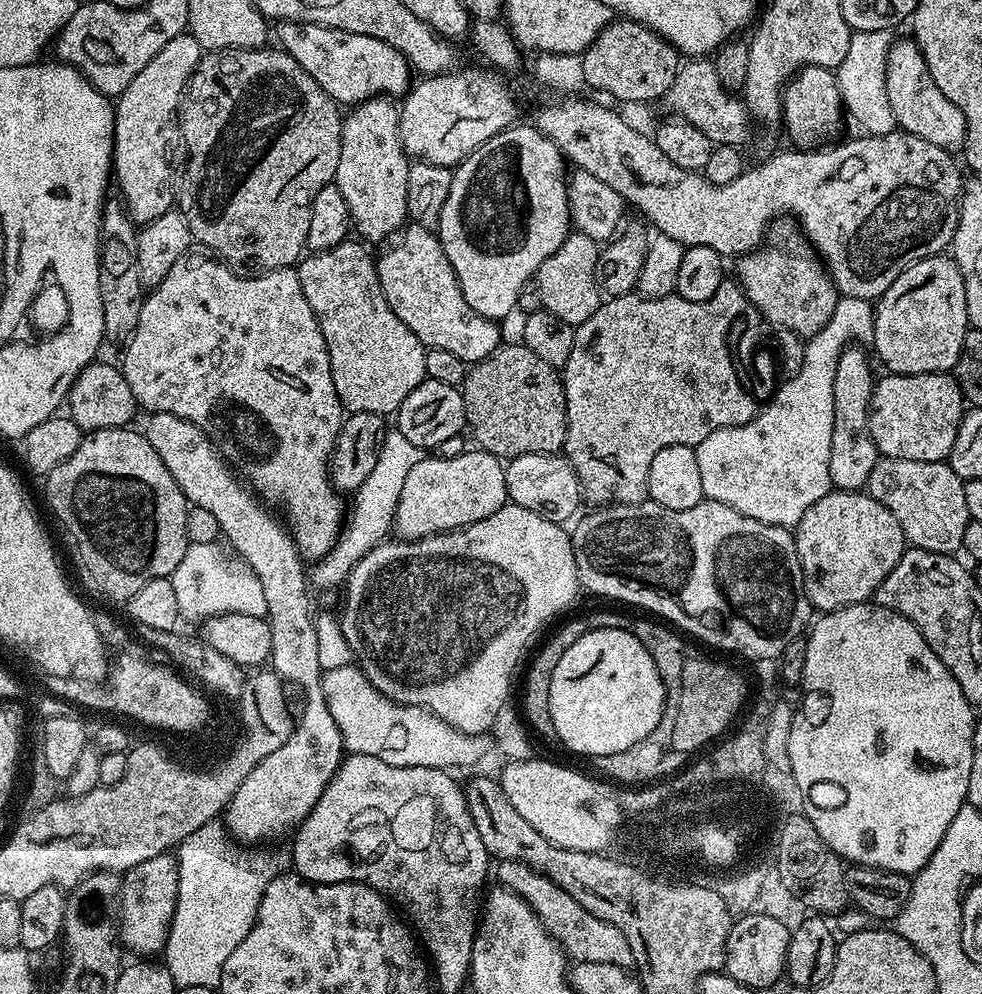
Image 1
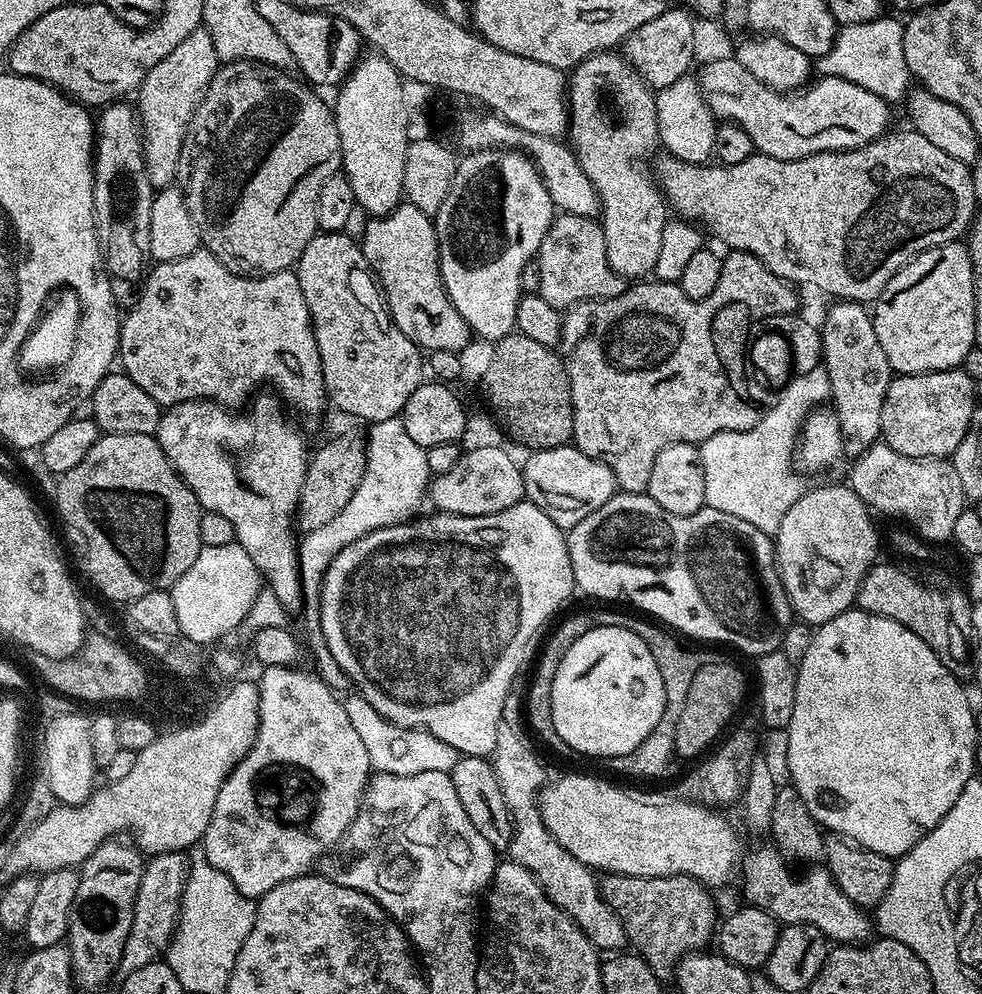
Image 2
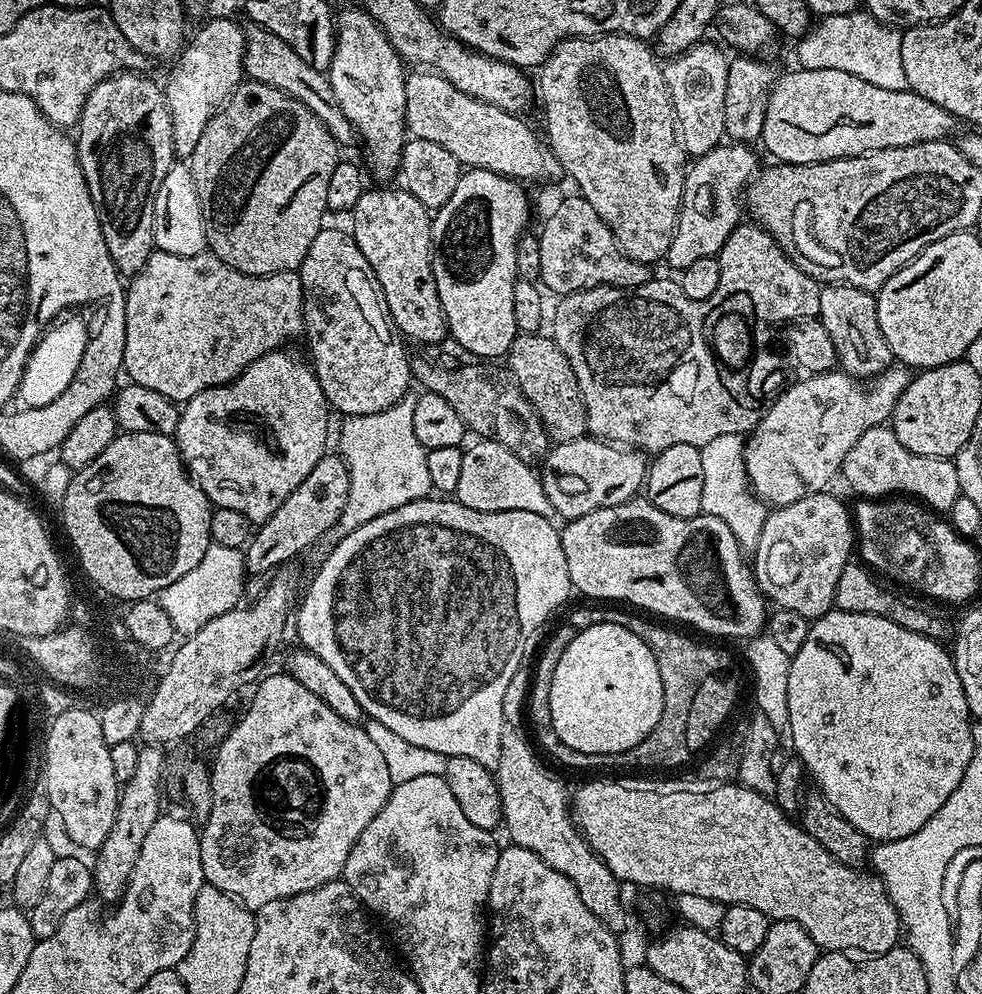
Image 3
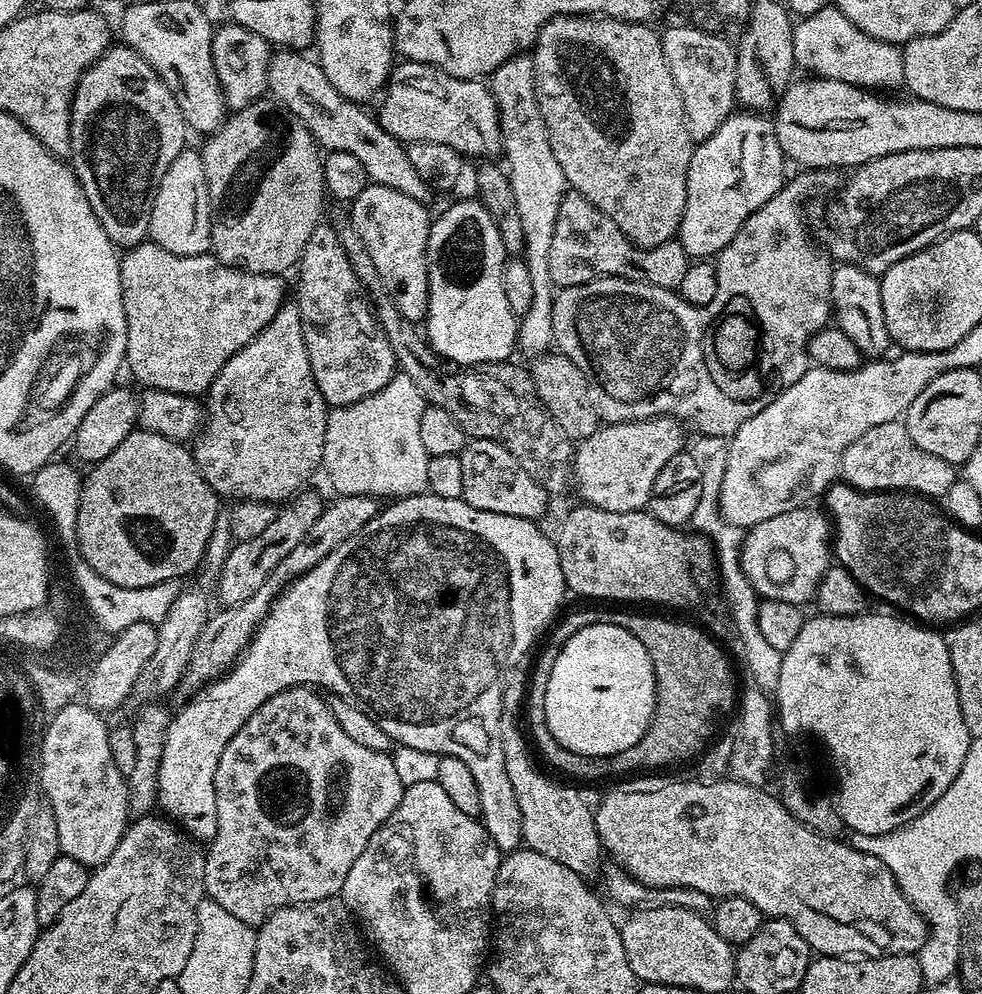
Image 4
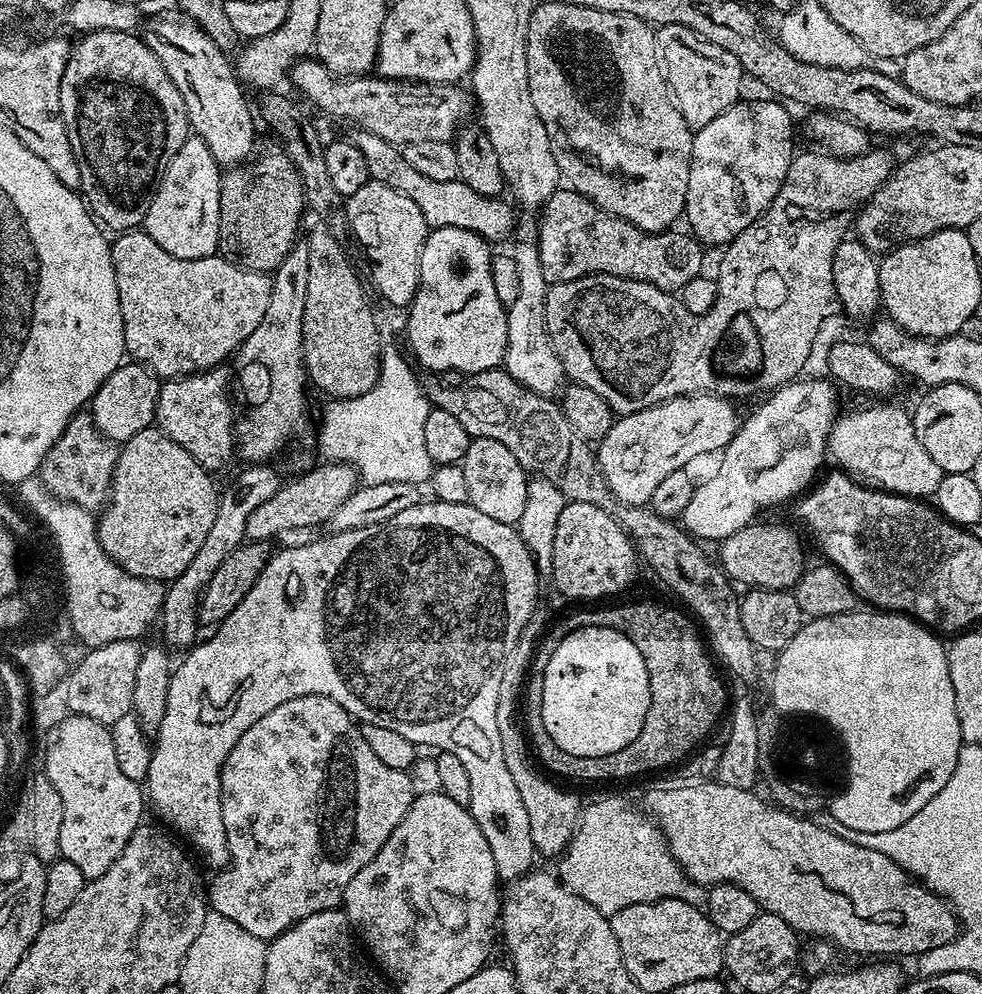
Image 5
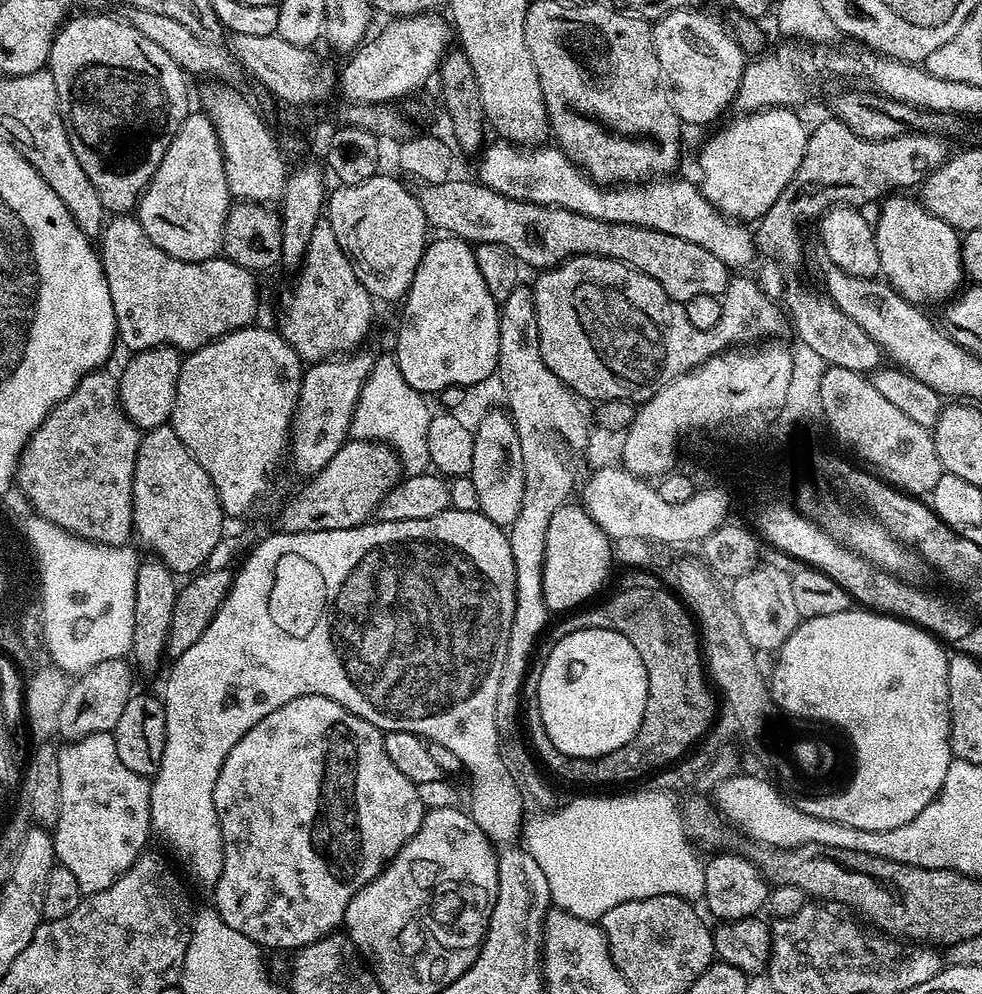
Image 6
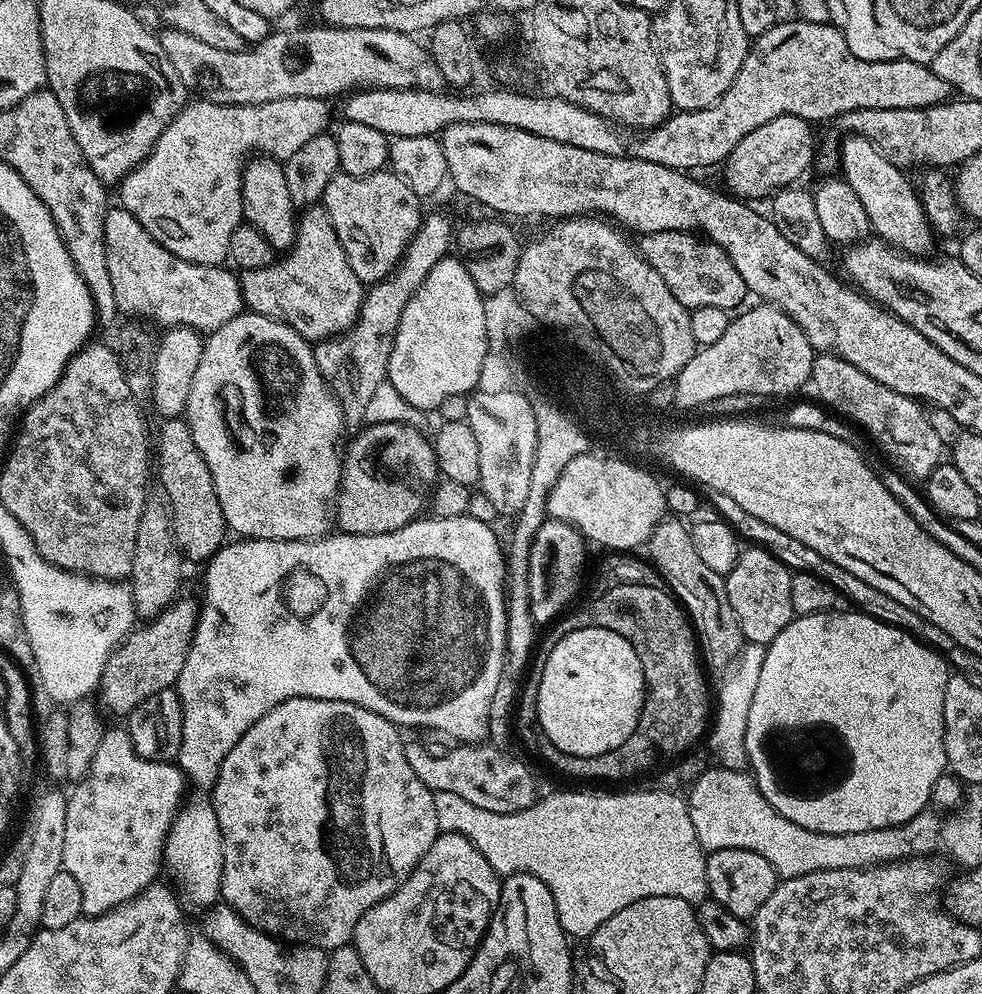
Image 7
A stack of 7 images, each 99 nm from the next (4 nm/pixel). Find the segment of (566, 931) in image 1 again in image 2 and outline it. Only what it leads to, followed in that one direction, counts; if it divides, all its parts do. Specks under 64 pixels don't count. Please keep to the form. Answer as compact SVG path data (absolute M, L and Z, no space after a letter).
M514 686L506 694L506 702L502 706L498 722L498 738L494 742L490 757L494 774L498 774L498 786L502 786L502 794L506 798L510 827L513 831L506 849L507 859L536 875L536 881L544 887L544 893L584 931L586 938L590 938L595 948L608 954L615 953L626 944L624 927L618 914L614 914L614 910L610 910L610 906L602 898L593 869L578 862L578 858L574 858L570 850L562 847L554 838L554 834L546 830L540 817L538 797L540 789L546 783L546 777L544 768L536 757L537 745L534 740L532 745L531 739L533 740L533 737L522 719L522 692L521 689L519 692L519 687Z

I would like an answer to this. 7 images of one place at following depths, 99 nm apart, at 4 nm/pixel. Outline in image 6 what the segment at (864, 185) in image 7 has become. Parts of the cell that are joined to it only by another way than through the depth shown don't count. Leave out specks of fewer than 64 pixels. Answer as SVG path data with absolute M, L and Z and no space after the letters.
M892 194L879 205L880 217L875 217L876 245L878 246L878 258L880 259L880 271L883 279L892 285L898 294L917 306L929 306L939 300L948 302L961 291L966 280L962 250L960 249L961 233L942 218L938 218L931 210L924 207L923 203L907 200L907 195Z

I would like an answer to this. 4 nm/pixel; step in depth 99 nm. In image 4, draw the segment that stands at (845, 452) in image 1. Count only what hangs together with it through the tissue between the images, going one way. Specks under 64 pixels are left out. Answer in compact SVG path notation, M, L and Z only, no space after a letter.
M837 263L832 269L832 316L835 327L850 338L864 358L880 358L889 351L890 341L882 314L882 290L879 279L865 268Z

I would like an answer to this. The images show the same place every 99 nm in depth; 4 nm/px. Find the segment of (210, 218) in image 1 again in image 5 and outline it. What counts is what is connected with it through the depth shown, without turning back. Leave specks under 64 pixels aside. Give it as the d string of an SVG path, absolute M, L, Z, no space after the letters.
M287 158L279 159L253 159L243 166L229 167L220 177L218 252L224 259L251 272L268 274L280 265L296 245L301 235L300 219L304 212L306 216L304 187L298 170Z

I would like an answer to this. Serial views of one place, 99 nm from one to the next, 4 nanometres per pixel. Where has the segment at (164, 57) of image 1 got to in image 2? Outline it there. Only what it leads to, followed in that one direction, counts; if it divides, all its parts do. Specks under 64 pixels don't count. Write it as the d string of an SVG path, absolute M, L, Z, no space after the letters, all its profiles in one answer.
M202 26L188 35L171 54L166 54L140 83L134 107L140 121L144 141L144 165L153 189L169 187L177 179L176 171L188 123L198 111L198 105L214 78L218 67L214 42Z

